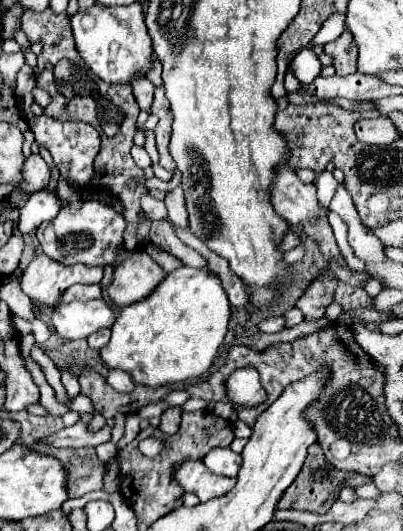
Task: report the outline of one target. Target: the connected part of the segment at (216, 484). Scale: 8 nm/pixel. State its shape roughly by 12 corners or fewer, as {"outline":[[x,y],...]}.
{"outline":[[186,461],[174,477],[200,501],[226,495],[236,479]]}

